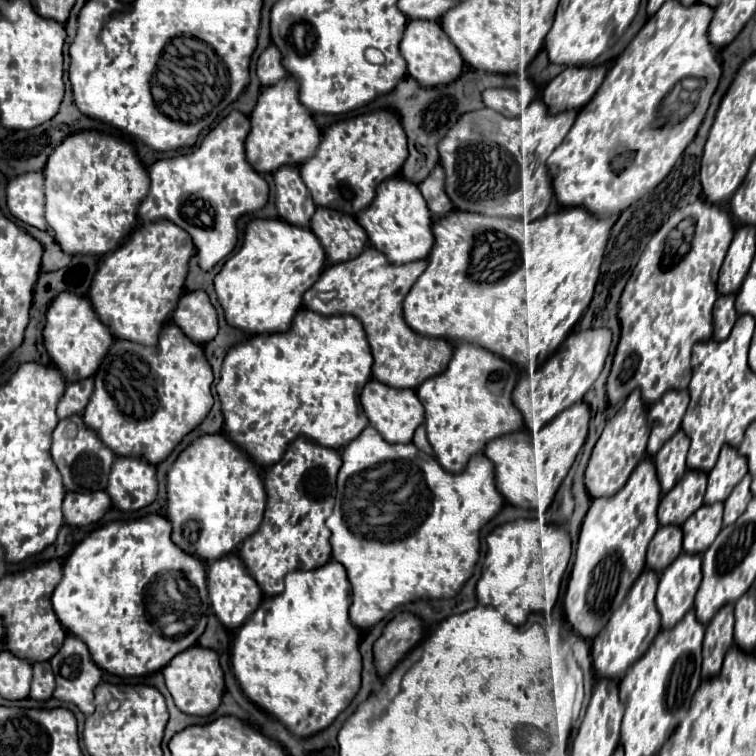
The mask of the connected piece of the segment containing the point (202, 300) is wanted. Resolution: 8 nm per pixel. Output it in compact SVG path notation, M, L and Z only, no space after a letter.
M187 291L173 313L173 323L197 345L205 345L217 335L217 313L205 291Z

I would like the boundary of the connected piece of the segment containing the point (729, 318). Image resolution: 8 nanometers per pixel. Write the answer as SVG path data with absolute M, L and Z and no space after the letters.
M721 295L713 309L713 339L725 341L737 321L735 295Z

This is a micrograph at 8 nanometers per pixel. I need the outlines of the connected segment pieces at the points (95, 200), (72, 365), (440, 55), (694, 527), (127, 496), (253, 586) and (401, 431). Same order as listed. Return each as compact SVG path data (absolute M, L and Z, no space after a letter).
M97 131L71 135L51 153L43 175L45 219L55 243L65 253L107 255L133 233L139 203L147 195L149 175L127 141Z
M59 295L59 299L51 303L43 329L43 345L51 357L51 363L61 371L65 381L75 383L93 377L111 343L111 331L107 331L103 323L99 323L99 317L95 315L95 311L91 311L91 303L85 297Z
M411 23L405 27L401 39L401 55L407 61L407 73L421 85L421 87L439 87L449 85L459 79L463 73L463 59L457 47L447 39L439 23Z
M715 503L715 507L703 505L687 523L681 527L683 529L683 551L689 555L705 553L707 547L715 541L719 535L723 523L723 503Z
M115 459L109 475L107 493L113 507L121 511L139 511L157 497L155 467L143 459Z
M227 555L207 565L207 589L213 613L227 629L239 629L257 611L263 599L259 585L255 583L255 579L251 579L251 575L247 575L247 571L243 571L243 563L237 555Z
M371 379L365 387L363 393L359 397L365 415L369 417L371 427L375 427L383 439L387 439L389 443L411 443L415 429L423 423L423 405L417 399L417 393L411 389L393 389L387 387L375 379Z

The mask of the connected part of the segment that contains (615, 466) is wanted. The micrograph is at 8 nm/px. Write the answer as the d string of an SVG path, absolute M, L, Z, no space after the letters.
M633 391L623 407L617 411L613 419L607 421L593 455L589 459L587 471L585 471L585 487L587 493L593 499L599 497L613 497L629 479L633 469L641 459L645 459L645 449L647 449L647 439L649 439L649 423L647 423L647 405L643 403L639 391Z

